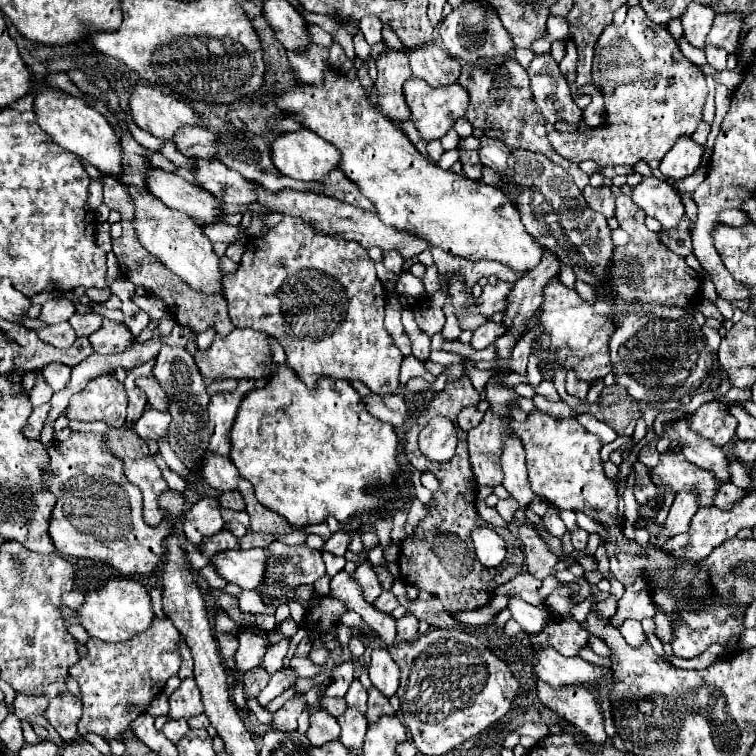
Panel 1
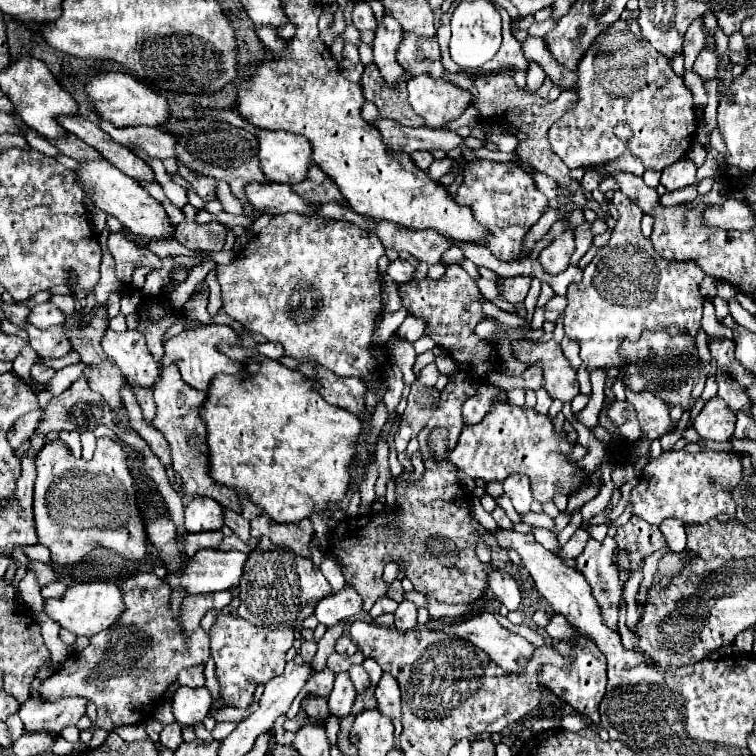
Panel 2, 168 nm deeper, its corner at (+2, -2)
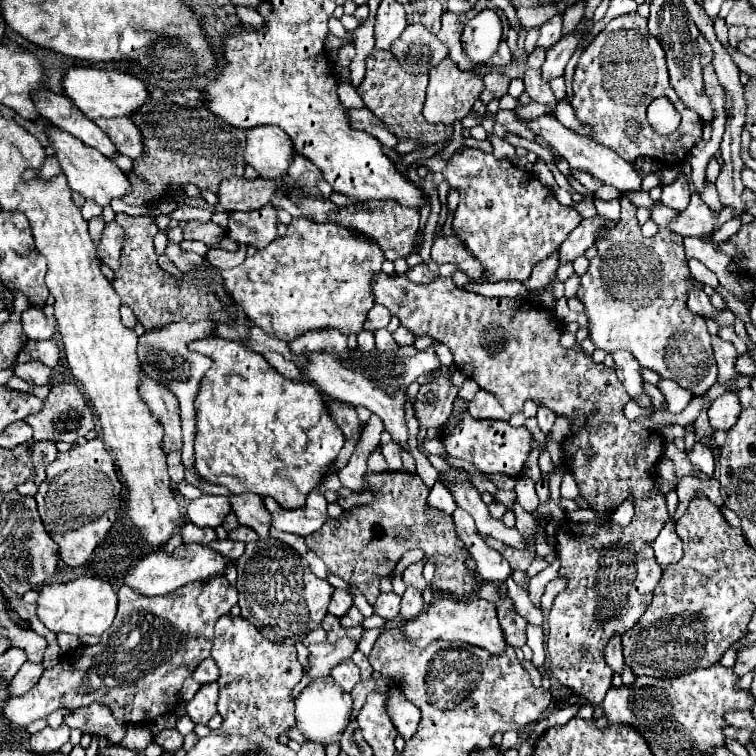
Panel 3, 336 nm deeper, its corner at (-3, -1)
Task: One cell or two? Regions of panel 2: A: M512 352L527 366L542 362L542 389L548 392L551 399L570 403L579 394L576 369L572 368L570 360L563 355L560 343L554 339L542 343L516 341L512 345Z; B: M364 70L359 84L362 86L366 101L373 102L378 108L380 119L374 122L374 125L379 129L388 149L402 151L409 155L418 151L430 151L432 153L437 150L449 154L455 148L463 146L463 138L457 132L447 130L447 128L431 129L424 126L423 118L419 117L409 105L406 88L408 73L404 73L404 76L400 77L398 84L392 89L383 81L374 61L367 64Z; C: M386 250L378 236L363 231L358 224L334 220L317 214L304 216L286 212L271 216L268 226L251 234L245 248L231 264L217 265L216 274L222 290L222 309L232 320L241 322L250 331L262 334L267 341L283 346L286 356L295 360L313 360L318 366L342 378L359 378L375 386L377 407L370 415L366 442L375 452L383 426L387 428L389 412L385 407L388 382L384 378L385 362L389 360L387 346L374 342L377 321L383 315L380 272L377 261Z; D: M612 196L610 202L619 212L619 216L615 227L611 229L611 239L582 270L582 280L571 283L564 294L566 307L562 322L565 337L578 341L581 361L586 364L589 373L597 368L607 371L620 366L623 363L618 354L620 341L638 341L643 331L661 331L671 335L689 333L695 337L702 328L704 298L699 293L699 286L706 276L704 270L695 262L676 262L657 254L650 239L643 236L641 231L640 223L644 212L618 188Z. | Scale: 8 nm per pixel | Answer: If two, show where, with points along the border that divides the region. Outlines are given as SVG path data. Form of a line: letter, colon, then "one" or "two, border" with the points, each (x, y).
A: one
B: two, border (380, 118), (390, 118), (403, 125), (423, 125)
C: one
D: one

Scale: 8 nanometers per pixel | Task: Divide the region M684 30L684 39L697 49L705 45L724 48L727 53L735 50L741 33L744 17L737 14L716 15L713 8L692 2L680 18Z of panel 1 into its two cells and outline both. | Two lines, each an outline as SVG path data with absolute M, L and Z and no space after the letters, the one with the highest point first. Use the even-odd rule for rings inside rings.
M696 2L689 5L684 17L680 18L684 39L689 45L697 49L704 49L715 15L713 8L696 4Z
M737 14L715 15L713 25L706 38L706 45L724 48L727 53L735 50L739 35L741 33L744 17Z

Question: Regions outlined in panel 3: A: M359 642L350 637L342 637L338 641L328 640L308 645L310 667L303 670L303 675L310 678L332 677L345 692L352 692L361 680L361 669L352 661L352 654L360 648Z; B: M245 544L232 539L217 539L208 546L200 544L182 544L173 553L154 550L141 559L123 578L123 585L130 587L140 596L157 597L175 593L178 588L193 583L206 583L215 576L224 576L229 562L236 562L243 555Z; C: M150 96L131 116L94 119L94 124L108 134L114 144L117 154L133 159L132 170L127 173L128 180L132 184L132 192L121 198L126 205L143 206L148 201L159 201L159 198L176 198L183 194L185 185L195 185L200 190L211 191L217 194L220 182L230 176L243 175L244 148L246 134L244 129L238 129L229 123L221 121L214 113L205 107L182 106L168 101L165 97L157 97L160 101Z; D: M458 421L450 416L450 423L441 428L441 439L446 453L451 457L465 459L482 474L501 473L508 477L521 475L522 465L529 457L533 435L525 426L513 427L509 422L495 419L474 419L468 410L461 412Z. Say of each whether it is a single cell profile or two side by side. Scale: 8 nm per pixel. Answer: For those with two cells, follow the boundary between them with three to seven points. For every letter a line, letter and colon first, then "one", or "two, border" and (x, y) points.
A: two, border (350, 658), (344, 658), (338, 662), (330, 670), (329, 676)
B: two, border (207, 546), (223, 554), (231, 561)
C: two, border (129, 116), (131, 122), (139, 131), (143, 145), (143, 154), (134, 160)
D: one

